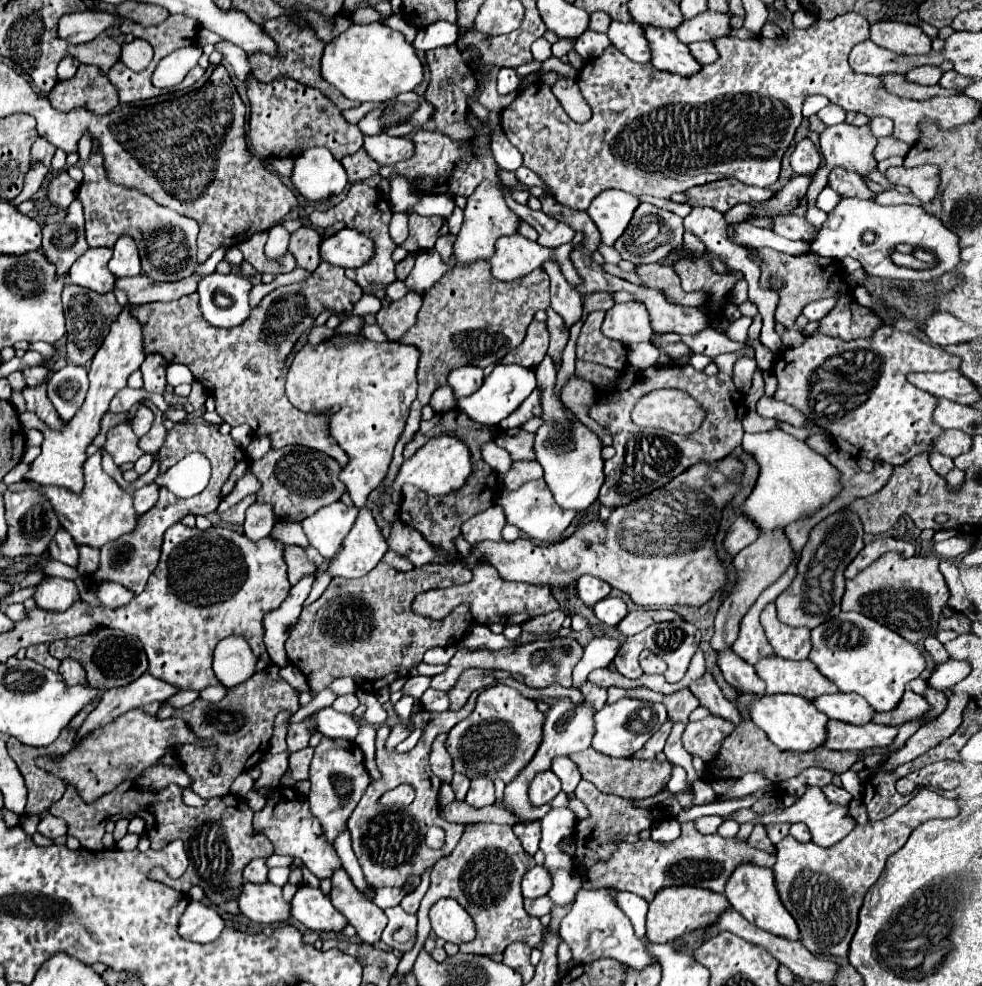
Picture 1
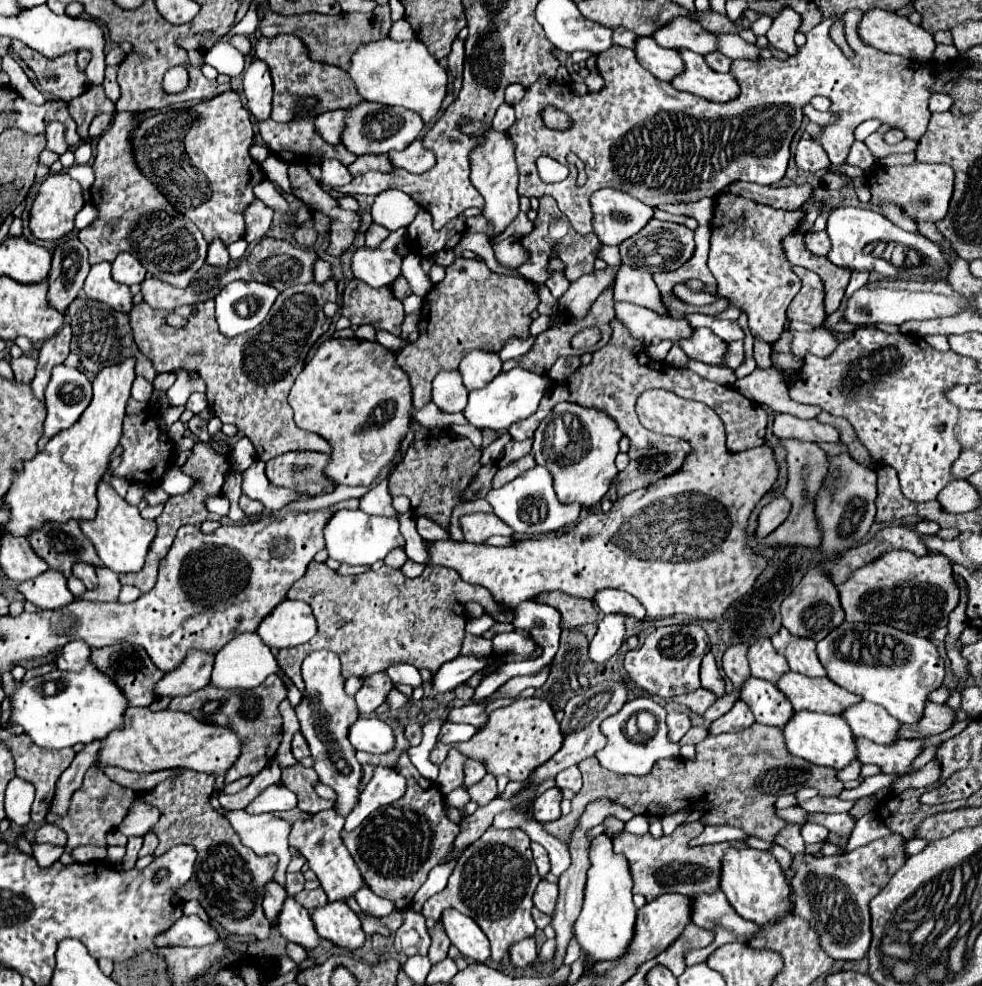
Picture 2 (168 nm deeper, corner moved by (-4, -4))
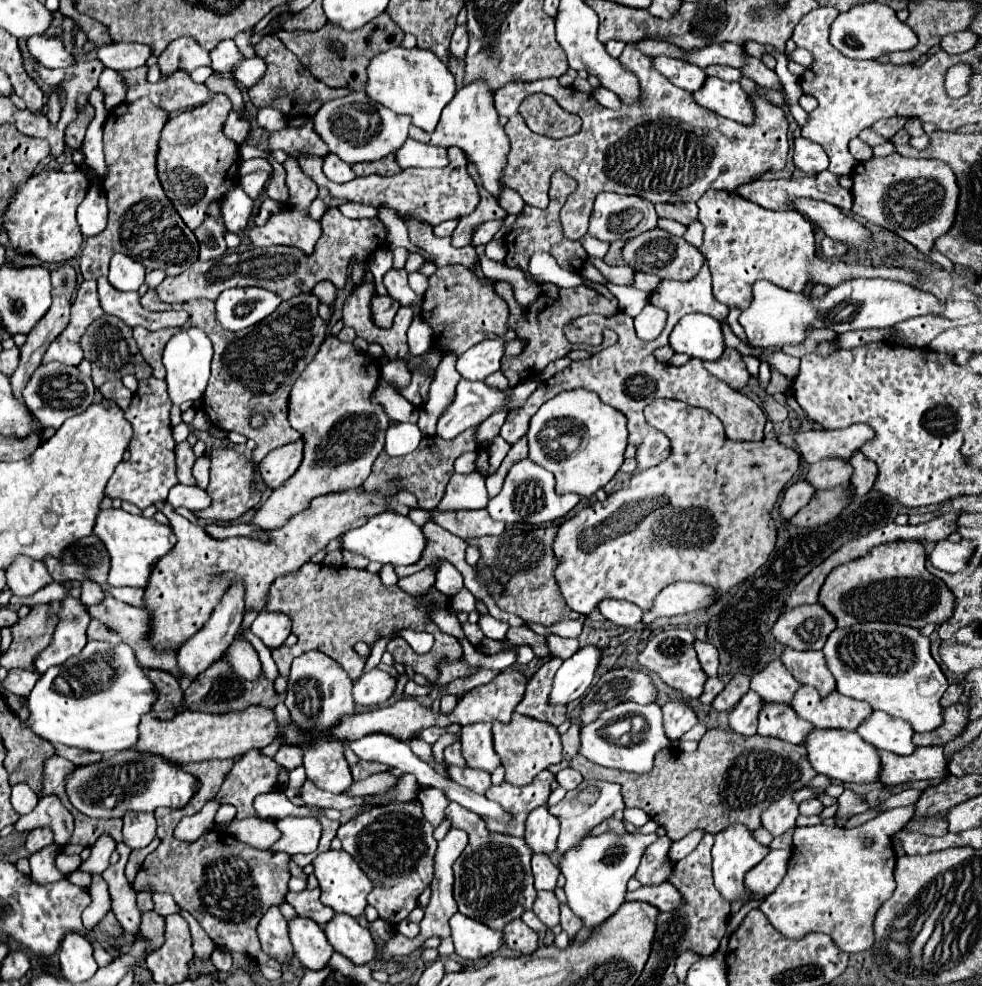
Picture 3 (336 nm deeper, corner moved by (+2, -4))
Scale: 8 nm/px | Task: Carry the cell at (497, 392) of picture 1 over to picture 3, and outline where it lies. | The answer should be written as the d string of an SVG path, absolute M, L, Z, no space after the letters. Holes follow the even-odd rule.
M461 380L457 384L457 398L455 398L455 402L447 408L447 412L437 422L437 436L445 438L445 440L451 440L457 434L461 434L463 430L481 424L485 418L489 418L495 412L501 412L501 410L505 410L505 412L517 410L517 406L523 406L525 400L529 400L529 396L535 392L537 386L539 386L537 380L521 380L515 386L509 386L509 388L501 390L497 386L487 386L485 382Z

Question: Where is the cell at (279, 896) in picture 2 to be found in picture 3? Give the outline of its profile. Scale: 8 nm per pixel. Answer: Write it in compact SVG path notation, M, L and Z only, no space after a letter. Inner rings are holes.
M271 906L265 916L261 918L259 926L259 940L261 940L261 948L267 956L285 962L287 958L291 958L293 948L287 936L287 920L283 918L283 914L279 912L277 906Z

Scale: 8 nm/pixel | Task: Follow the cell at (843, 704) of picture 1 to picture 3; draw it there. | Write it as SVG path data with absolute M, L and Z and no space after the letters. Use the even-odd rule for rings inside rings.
M873 710L871 716L855 730L865 742L873 744L879 750L887 750L893 754L911 754L915 744L911 736L915 734L909 722L901 718L893 718L881 710Z

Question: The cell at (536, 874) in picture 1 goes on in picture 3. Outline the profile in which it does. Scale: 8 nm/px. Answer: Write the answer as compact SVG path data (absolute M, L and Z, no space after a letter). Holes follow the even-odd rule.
M541 890L537 892L537 898L533 902L533 912L539 916L539 920L553 928L559 924L559 900L553 892L549 890Z

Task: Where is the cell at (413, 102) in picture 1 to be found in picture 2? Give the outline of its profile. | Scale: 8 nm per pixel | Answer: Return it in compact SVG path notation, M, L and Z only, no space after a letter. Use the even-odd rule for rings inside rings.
M361 100L357 106L349 108L343 122L345 122L345 128L341 134L341 144L355 156L387 154L389 150L403 150L425 128L423 120L413 110L399 108L399 106L375 104L375 102L367 102L367 100Z

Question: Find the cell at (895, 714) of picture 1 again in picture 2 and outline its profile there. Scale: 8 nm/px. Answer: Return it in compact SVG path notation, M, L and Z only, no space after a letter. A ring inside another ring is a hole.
M929 702L925 706L925 716L915 726L903 724L903 730L899 730L901 738L927 738L937 736L949 730L955 724L955 710L947 704L933 704Z

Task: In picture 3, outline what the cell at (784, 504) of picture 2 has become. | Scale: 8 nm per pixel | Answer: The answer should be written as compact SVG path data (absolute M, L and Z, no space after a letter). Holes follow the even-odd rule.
M799 480L795 484L791 484L785 490L785 496L779 502L779 514L783 520L789 520L793 514L797 514L815 494L815 488L809 486L805 480Z

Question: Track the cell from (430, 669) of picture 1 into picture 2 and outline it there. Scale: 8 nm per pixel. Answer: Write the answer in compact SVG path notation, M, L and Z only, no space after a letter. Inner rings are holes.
M393 662L393 664L389 664L387 674L389 674L389 678L393 680L393 684L411 684L413 688L423 684L419 670L417 670L415 666L411 666L411 664Z

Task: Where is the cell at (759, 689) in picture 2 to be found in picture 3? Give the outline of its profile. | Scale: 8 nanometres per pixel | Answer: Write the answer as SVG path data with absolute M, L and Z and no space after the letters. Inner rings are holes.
M763 702L757 730L761 736L775 736L791 744L801 744L811 730L813 724L801 720L789 704Z

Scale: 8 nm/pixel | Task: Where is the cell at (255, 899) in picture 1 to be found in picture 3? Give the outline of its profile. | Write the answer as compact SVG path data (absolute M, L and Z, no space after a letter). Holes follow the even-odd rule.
M297 916L289 920L289 938L295 956L309 970L321 970L333 954L333 946L327 942L323 928L309 918Z

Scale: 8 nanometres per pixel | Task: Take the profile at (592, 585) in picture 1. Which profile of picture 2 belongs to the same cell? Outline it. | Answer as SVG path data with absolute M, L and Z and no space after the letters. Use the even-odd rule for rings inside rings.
M601 590L595 596L595 604L605 614L623 614L623 616L633 616L637 620L645 618L645 608L637 602L637 598L621 590Z

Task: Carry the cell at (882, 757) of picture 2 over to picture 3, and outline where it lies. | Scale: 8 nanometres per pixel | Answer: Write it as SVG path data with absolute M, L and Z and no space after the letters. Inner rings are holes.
M921 746L909 756L897 756L885 750L877 750L877 754L881 762L879 780L885 786L915 780L941 780L947 774L947 762L941 746Z

